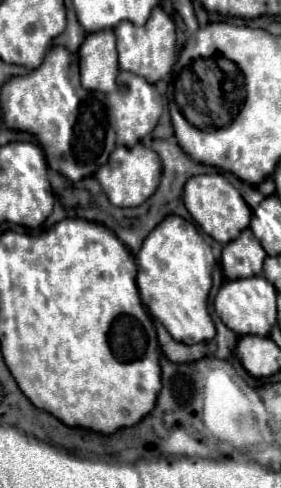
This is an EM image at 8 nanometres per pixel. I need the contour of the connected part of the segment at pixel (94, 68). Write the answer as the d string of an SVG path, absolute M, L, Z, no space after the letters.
M113 30L89 34L79 48L79 64L83 88L111 92L119 74Z

